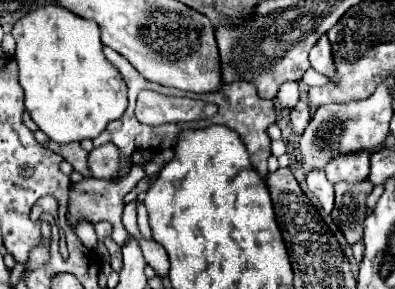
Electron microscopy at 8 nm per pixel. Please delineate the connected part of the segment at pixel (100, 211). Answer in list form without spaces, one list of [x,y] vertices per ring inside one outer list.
[[[132,164],[130,172],[124,178],[118,180],[96,180],[96,178],[84,178],[82,182],[70,184],[70,194],[68,194],[68,212],[66,212],[66,220],[68,226],[72,230],[76,230],[76,226],[82,220],[88,222],[100,222],[100,220],[108,220],[114,226],[114,240],[122,246],[124,240],[128,240],[126,228],[122,224],[122,210],[124,210],[124,196],[144,178],[144,166],[142,164]]]

